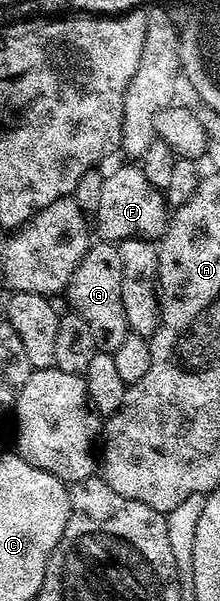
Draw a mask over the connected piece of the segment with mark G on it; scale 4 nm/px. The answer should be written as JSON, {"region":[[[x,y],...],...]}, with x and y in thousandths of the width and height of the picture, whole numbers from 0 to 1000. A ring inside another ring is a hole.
{"region":[[[500,401],[427,404],[391,418],[355,451],[318,464],[300,496],[323,519],[373,524],[377,534],[427,557],[427,571],[459,587],[536,584],[555,564],[582,556],[573,511],[555,511],[555,424],[541,406]]]}

